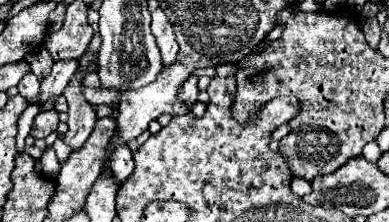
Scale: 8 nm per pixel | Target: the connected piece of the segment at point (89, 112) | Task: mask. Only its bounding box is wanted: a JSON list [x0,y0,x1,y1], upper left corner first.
[64,64,96,150]

